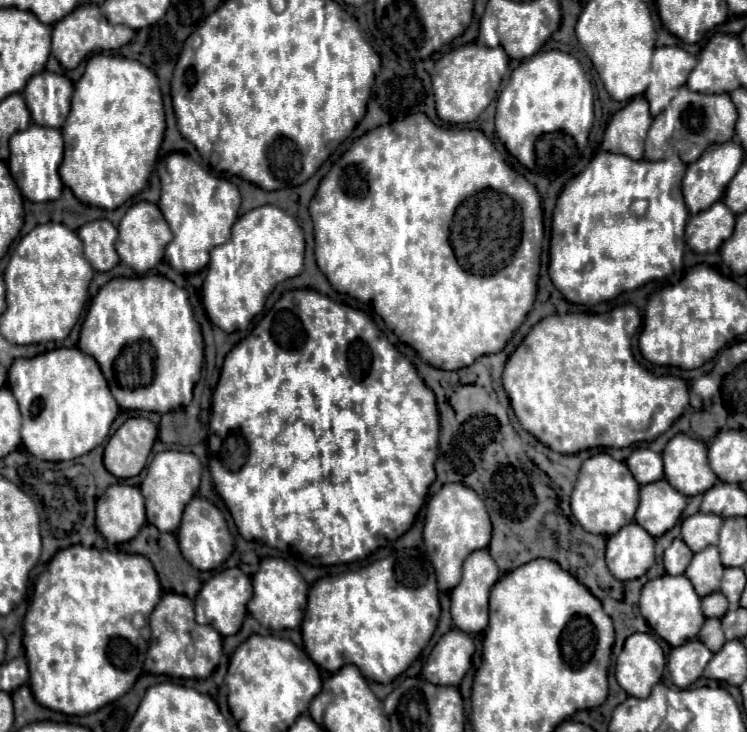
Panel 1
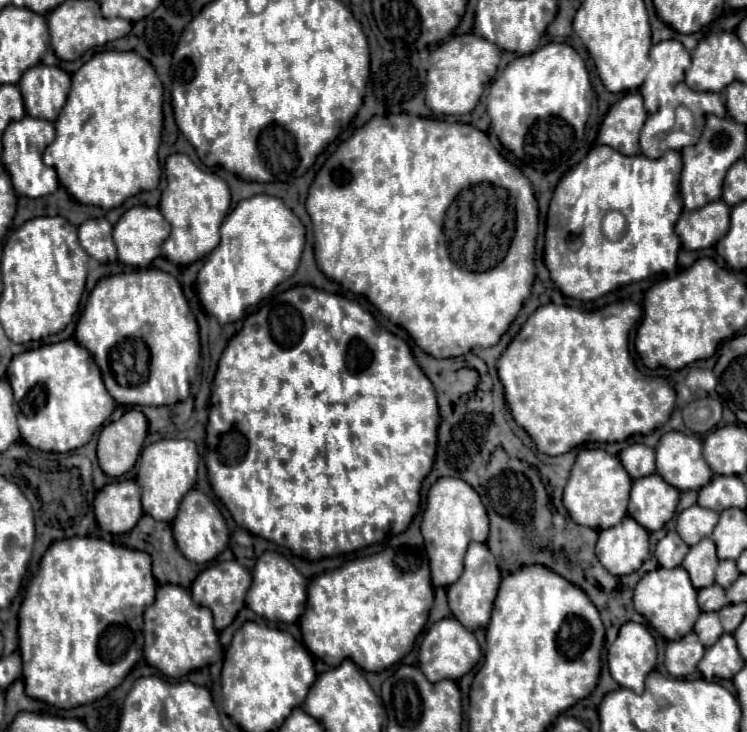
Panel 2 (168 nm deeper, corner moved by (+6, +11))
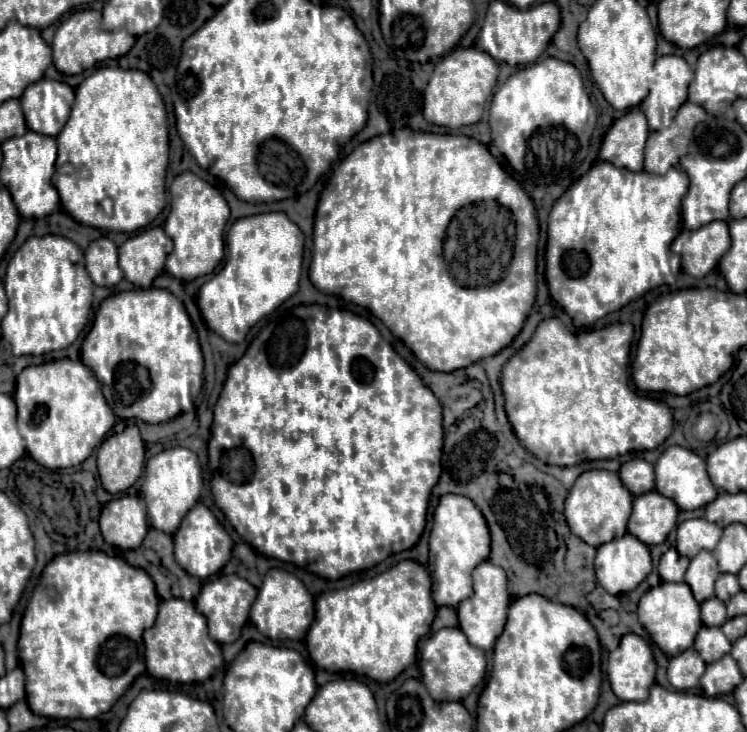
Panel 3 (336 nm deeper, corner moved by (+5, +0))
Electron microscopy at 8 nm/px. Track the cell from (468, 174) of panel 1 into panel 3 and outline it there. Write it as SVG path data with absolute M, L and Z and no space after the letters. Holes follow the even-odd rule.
M404 127L391 130L391 132L381 134L381 136L375 136L367 142L359 144L349 156L343 158L331 171L324 190L319 196L319 204L317 204L317 212L315 212L315 232L313 232L315 250L313 250L313 262L311 262L309 274L311 274L311 282L321 292L335 294L347 302L371 310L371 314L375 318L379 318L393 332L393 336L401 338L429 370L453 372L457 368L467 368L481 358L489 358L489 356L497 354L499 350L509 346L511 340L523 328L523 322L525 322L525 318L527 318L527 314L535 302L537 292L537 251L535 250L537 250L539 231L539 222L535 216L533 200L519 186L519 182L491 156L491 152L481 142L477 142L469 136L415 132L409 127ZM467 288L475 288L475 292L471 292L471 300L463 300L463 296L467 296Z

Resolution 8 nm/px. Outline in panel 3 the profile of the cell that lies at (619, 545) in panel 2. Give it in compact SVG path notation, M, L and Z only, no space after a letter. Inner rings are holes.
M625 534L597 548L595 572L599 584L611 594L635 590L652 571L650 549L635 536Z

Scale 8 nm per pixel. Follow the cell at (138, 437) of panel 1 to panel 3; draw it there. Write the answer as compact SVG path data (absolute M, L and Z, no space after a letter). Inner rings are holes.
M135 424L127 426L121 434L109 436L97 452L97 466L103 488L111 494L127 490L141 476L143 462L145 444Z

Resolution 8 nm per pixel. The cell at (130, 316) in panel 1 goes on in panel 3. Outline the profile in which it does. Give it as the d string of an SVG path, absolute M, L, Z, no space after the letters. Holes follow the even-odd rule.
M135 288L105 298L83 340L81 360L95 372L111 410L119 418L139 418L149 424L167 422L194 409L194 400L203 386L203 354L197 332L181 300L165 288Z

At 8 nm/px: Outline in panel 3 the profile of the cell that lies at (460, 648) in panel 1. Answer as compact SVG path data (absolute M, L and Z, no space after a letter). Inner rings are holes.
M443 628L425 640L421 650L421 674L423 684L431 692L433 700L463 700L485 676L487 660L481 648L467 642L459 628Z

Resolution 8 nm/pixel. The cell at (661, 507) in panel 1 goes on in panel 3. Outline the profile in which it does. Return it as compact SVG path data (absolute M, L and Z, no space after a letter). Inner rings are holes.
M651 490L635 496L627 532L643 540L647 546L661 544L677 524L677 504L667 496Z

